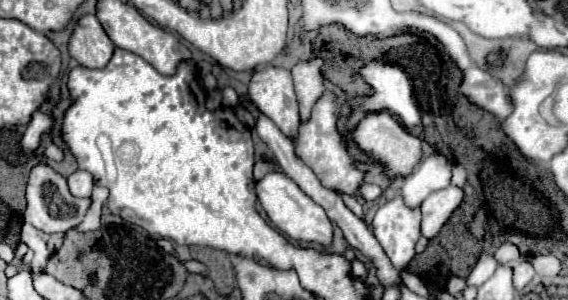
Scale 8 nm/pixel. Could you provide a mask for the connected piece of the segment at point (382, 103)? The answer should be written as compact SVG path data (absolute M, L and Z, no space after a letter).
M371 60L359 72L363 76L363 80L373 88L373 94L371 96L357 96L353 100L355 110L349 116L349 124L355 124L363 114L373 112L373 110L389 110L389 112L393 112L395 116L399 116L399 120L401 120L401 124L405 128L411 128L415 124L421 124L421 114L419 114L417 102L415 102L415 98L411 94L411 84L407 80L407 74L399 66L387 64L383 60Z

